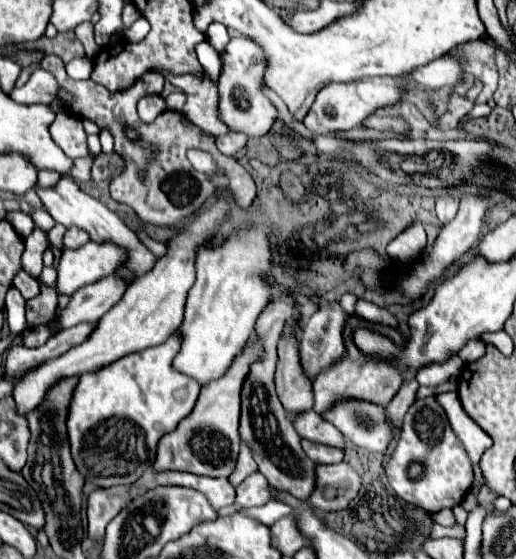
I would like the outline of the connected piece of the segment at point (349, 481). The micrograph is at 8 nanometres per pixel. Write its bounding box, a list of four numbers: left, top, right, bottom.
[308,463,360,513]

